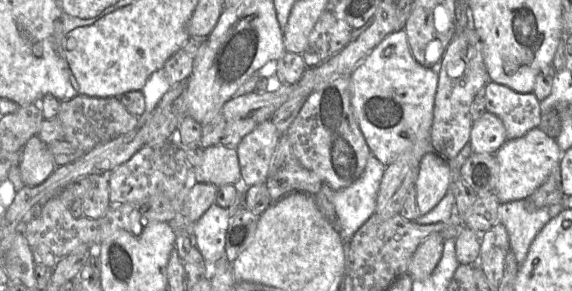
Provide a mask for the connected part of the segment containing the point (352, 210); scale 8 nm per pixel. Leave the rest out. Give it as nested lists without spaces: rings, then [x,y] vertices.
[[[371,155],[363,174],[352,185],[335,190],[323,182],[320,191],[334,206],[337,217],[337,229],[344,243],[350,242],[360,227],[375,213],[378,191],[385,169],[386,166],[375,156]]]

